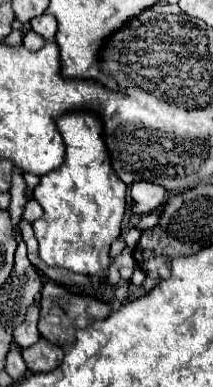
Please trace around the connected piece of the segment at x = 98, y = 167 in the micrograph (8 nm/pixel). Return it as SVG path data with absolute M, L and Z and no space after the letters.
M68 113L62 121L58 121L58 131L66 143L66 159L56 171L42 177L34 189L34 199L44 209L44 215L32 225L44 263L58 265L74 273L94 275L108 269L110 245L120 237L120 225L126 211L126 185L112 171L106 145L102 145L102 125L98 125L98 117L90 117L88 113Z

